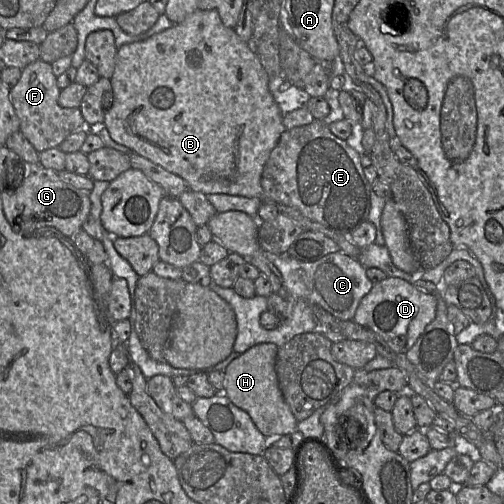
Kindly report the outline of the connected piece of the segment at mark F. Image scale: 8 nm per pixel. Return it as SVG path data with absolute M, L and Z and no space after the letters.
M41 59L23 68L18 83L10 89L10 100L20 121L19 132L39 153L59 147L74 132L89 129L80 108L59 105L60 91L51 64Z

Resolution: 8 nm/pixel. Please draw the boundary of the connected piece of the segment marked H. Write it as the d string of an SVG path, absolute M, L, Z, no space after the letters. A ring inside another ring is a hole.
M260 343L235 358L225 369L222 393L246 411L259 431L267 438L281 437L297 430L295 419L279 387L276 358L279 347L273 343Z

